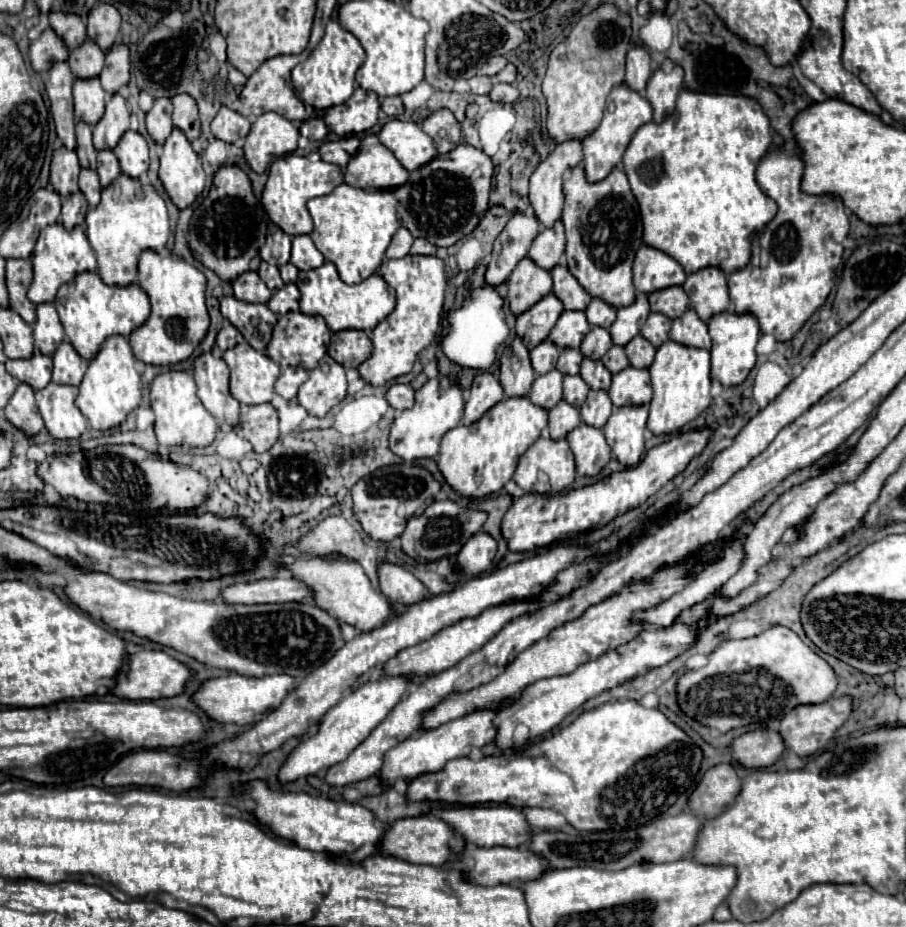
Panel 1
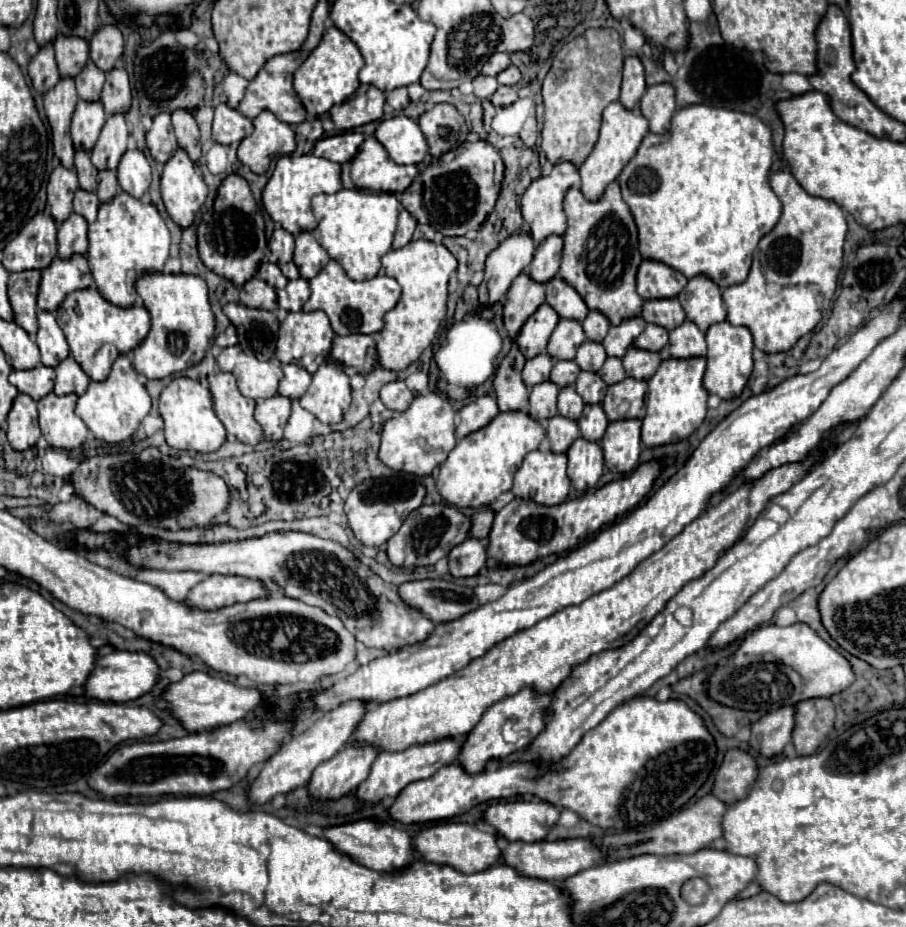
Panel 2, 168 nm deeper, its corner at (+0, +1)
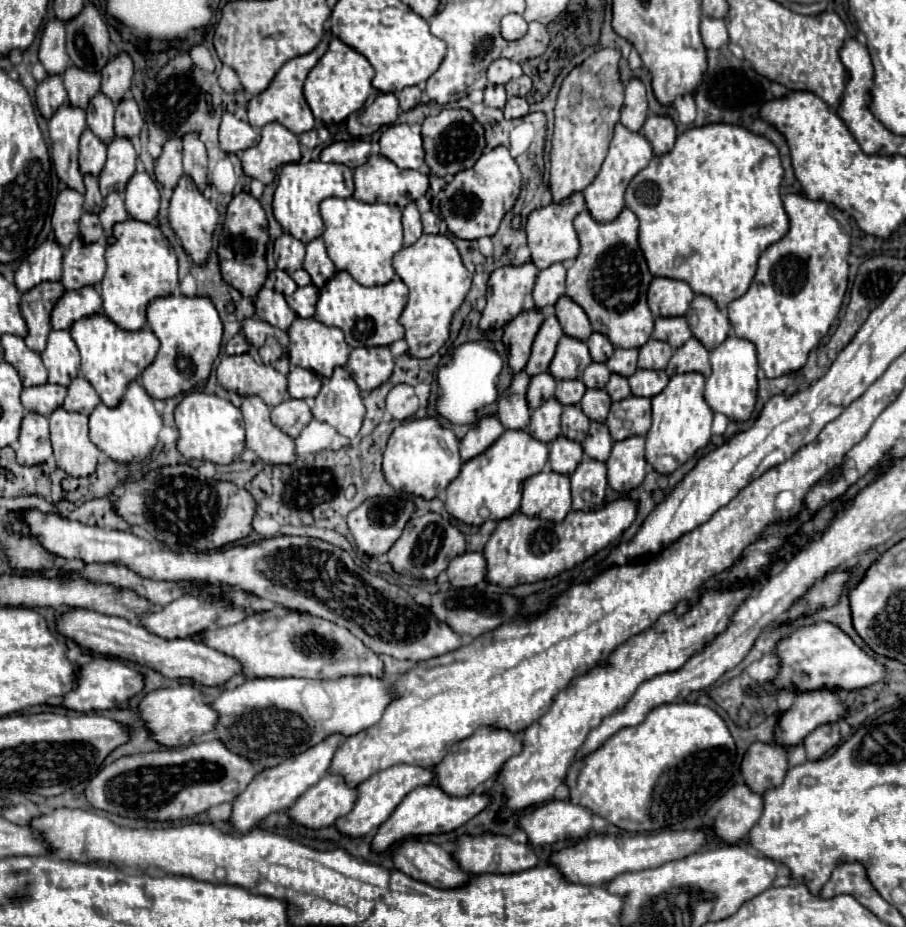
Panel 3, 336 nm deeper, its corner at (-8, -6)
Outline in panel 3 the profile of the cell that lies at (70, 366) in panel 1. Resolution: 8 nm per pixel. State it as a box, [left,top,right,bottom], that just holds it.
[63,376,99,414]

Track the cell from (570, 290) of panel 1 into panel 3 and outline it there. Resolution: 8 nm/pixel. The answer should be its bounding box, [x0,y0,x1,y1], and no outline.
[555,296,593,340]

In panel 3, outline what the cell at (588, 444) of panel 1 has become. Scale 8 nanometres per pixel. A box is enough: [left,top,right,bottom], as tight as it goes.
[571,458,607,510]

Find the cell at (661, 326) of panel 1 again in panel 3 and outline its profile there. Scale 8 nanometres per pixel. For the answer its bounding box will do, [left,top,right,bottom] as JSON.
[639,340,673,370]

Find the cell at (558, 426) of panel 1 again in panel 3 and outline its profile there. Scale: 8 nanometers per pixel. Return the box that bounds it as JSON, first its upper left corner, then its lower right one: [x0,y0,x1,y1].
[549,436,583,474]

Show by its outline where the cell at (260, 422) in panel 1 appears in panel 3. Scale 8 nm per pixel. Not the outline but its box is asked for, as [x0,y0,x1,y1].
[271,398,313,438]

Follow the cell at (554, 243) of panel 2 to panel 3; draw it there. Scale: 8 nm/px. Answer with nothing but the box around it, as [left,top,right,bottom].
[533,262,565,310]

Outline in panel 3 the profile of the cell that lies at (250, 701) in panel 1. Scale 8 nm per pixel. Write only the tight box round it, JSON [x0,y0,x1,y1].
[139,684,219,746]

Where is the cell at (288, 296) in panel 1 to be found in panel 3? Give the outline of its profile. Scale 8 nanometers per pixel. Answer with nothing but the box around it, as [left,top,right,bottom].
[287,286,317,318]

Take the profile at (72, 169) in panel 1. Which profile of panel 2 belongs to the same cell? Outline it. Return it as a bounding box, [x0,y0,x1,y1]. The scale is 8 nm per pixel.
[47,165,79,225]

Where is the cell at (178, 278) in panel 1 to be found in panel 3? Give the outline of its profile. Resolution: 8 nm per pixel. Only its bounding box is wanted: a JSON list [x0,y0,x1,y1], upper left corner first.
[141,294,223,398]

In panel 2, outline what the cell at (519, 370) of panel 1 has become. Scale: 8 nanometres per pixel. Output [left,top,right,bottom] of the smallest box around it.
[493,343,529,413]

